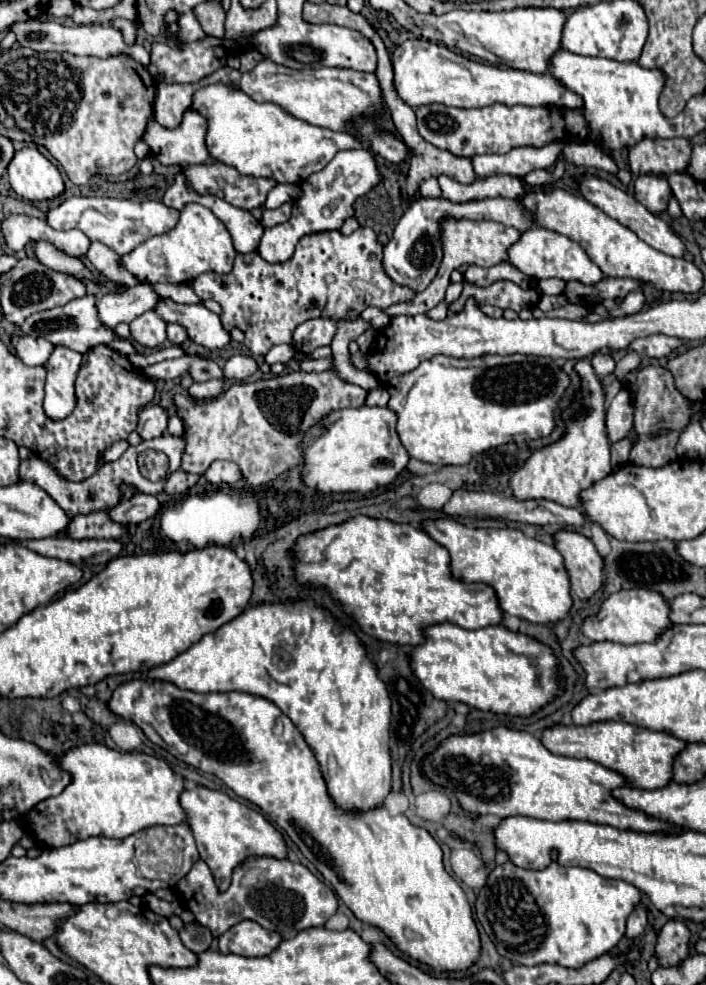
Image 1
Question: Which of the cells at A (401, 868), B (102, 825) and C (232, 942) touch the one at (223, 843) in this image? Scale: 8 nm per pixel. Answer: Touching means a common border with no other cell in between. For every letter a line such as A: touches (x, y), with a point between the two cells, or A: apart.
A: touches (265, 816)
B: touches (180, 805)
C: apart

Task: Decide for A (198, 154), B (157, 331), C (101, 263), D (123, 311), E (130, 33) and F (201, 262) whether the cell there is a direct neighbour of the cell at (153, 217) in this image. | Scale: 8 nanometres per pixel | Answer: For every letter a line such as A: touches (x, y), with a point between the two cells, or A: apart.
A: apart
B: apart
C: touches (110, 249)
D: apart
E: apart
F: touches (153, 235)

